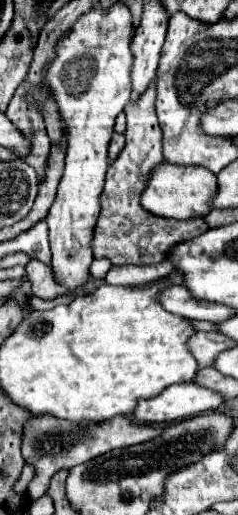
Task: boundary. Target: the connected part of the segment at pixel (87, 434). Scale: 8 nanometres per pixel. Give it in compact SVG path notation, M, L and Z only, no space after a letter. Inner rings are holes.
M51 415L33 417L31 423L25 423L25 439L23 439L23 447L21 447L23 459L27 463L35 465L35 469L37 469L35 479L27 487L27 493L31 495L31 499L39 499L47 491L47 483L55 471L71 469L71 467L91 461L111 449L123 449L123 447L131 447L131 445L143 443L143 441L149 441L159 433L161 433L161 429L155 429L149 425L137 425L137 423L129 421L127 417L115 417L115 419L109 419L103 423L83 423L83 425L61 421Z

